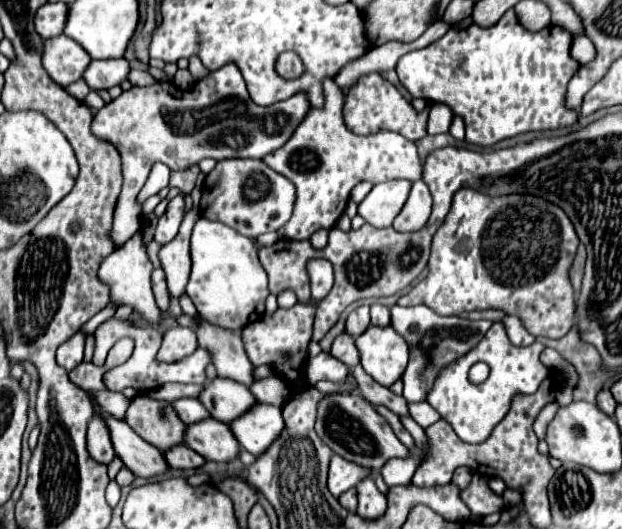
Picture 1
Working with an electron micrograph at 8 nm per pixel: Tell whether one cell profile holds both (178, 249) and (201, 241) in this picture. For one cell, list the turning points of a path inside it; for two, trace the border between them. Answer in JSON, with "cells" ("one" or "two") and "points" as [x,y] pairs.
{"cells":"two","points":[[185,294],[186,287],[191,275],[191,255],[189,242],[191,239],[192,229],[194,228],[196,221],[198,221],[198,219],[202,216]]}

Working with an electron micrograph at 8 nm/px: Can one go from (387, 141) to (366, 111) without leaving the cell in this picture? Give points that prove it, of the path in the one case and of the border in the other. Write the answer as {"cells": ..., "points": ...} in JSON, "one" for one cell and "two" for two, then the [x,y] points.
{"cells":"two","points":[[345,95],[344,119],[346,125],[354,133],[366,136],[382,131],[393,131],[403,135],[410,141],[416,142]]}

